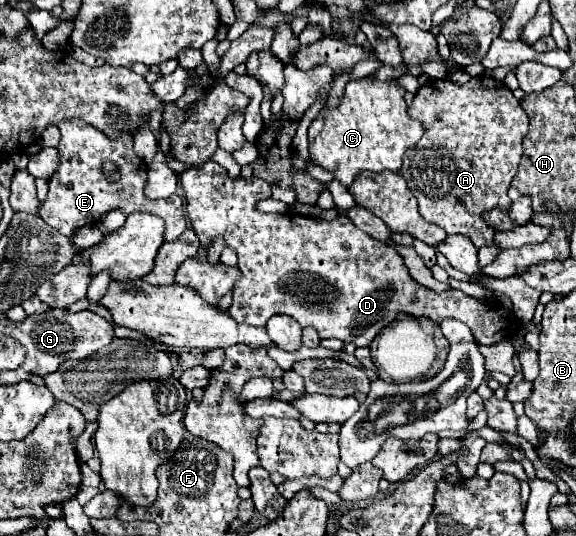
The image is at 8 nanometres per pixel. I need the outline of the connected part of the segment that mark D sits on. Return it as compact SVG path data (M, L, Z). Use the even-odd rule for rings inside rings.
M207 161L205 165L191 167L181 175L181 185L185 189L187 199L187 215L191 221L191 229L197 233L203 247L211 247L217 235L225 237L225 243L237 251L239 257L239 271L241 279L235 281L233 287L233 305L229 307L231 317L237 323L247 323L255 327L265 327L271 315L283 313L297 319L303 327L315 327L321 339L341 339L343 343L355 343L357 347L367 347L377 331L391 325L401 313L411 317L429 317L433 323L441 323L443 319L457 319L469 325L479 345L495 345L499 341L511 339L519 327L515 327L513 311L501 305L485 307L483 301L473 299L461 291L445 291L433 293L431 289L419 285L407 271L401 255L387 247L383 241L377 241L363 231L357 231L345 215L339 215L335 221L313 221L303 215L275 215L275 213L261 213L255 209L255 203L261 199L271 197L269 183L261 181L259 177L249 179L235 179L231 181L227 171ZM329 287L331 293L317 293L317 289Z

